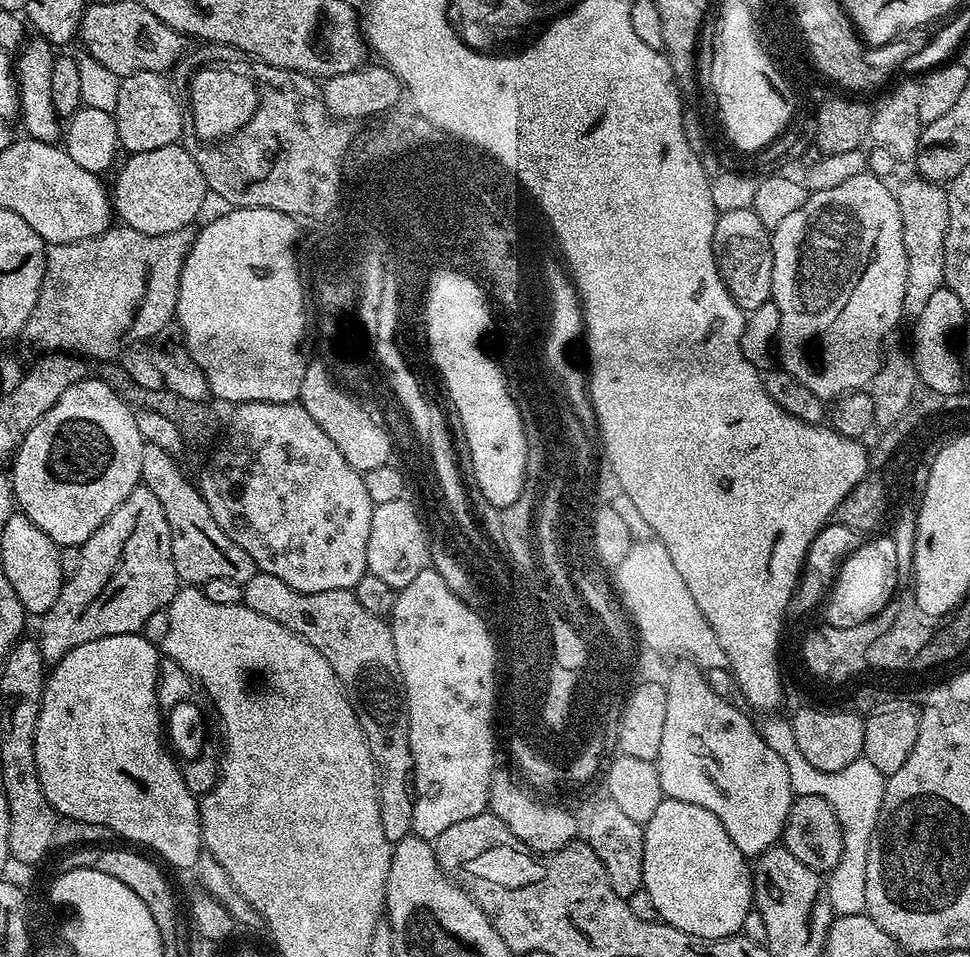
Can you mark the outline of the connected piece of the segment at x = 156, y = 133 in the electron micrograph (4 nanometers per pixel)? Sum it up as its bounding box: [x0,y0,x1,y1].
[115,72,186,153]

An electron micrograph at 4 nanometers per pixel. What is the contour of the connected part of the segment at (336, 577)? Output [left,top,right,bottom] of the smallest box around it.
[198,402,374,592]

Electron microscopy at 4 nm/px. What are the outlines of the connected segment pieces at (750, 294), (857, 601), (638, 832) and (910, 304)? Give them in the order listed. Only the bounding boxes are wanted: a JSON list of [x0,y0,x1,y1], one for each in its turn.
[[712,207,772,314],[826,536,898,628],[586,798,644,898],[895,178,948,318]]

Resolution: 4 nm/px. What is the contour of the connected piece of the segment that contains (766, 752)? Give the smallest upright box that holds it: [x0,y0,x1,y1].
[655,662,794,858]

